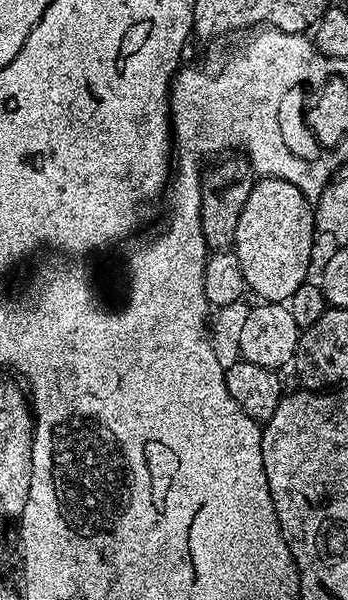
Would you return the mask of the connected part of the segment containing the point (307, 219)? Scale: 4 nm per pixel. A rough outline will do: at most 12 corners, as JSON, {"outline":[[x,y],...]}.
{"outline":[[253,185],[232,251],[245,287],[284,302],[310,279],[314,205]]}

